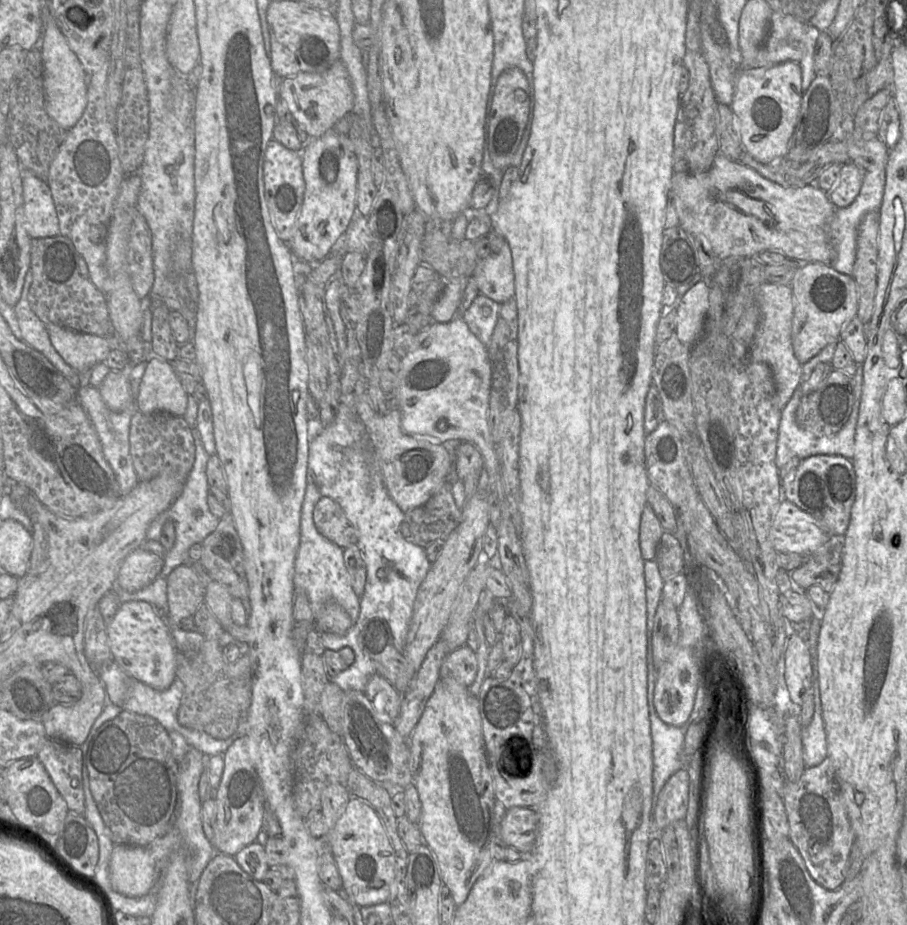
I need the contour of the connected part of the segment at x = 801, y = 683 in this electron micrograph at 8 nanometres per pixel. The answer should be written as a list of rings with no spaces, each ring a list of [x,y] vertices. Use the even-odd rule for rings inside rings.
[[[797,634],[791,635],[787,642],[784,678],[791,700],[801,705],[804,690],[812,685],[812,664],[809,647]]]

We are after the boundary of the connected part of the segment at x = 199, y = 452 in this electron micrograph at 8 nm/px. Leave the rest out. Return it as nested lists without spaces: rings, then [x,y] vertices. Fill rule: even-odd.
[[[195,425],[192,427],[192,433],[195,444],[193,468],[186,478],[180,495],[172,503],[170,508],[157,516],[146,532],[146,538],[154,540],[162,533],[166,521],[173,520],[175,523],[175,542],[173,547],[166,552],[163,560],[161,575],[164,577],[168,576],[177,566],[187,563],[189,561],[190,547],[195,543],[201,543],[208,534],[214,531],[219,522],[219,518],[210,512],[207,503],[209,485],[207,481],[206,467],[209,455],[205,450],[199,430]]]

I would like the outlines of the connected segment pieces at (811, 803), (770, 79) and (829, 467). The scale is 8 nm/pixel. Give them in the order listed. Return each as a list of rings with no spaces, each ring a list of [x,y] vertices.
[[[826,757],[819,765],[805,768],[797,782],[786,782],[785,779],[782,799],[789,822],[789,839],[801,854],[810,875],[824,888],[838,889],[846,881],[846,864],[854,833],[831,759]]]
[[[784,62],[755,69],[738,67],[730,109],[737,119],[738,134],[745,152],[765,164],[785,156],[789,151],[788,142],[795,129],[802,96],[802,71],[798,62]]]
[[[813,455],[803,459],[782,481],[782,497],[812,516],[830,536],[844,536],[856,498],[852,459],[839,455]]]

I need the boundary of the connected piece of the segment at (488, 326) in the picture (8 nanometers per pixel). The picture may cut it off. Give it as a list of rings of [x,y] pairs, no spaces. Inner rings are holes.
[[[479,294],[464,312],[463,320],[469,329],[488,347],[496,326],[501,304]]]

